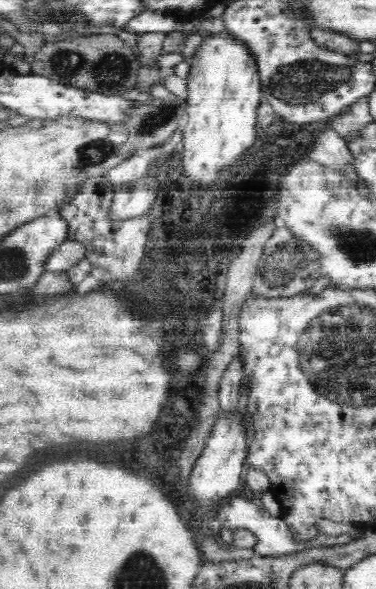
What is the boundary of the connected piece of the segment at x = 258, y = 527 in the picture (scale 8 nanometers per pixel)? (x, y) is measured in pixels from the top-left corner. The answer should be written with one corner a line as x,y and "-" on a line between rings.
232,498
228,500
222,508
220,508
219,522
222,522
222,528
229,528
231,531
236,529
245,528
254,535
257,536
258,542
254,546
255,554
260,556
280,556
285,554
292,554
307,548
316,547
329,547
336,546
337,544
348,544
355,538
350,534
340,534
339,536
331,536
328,534
320,533
318,537
311,538
308,541
296,541
292,537
292,533
288,530
288,523
283,519
282,516
274,517
269,515
265,509
258,509
256,504
252,504
250,500
244,498

